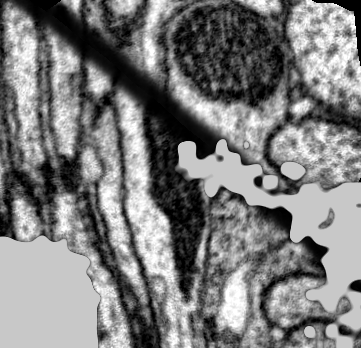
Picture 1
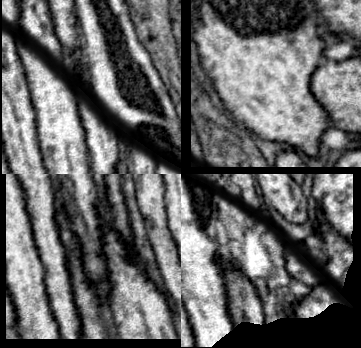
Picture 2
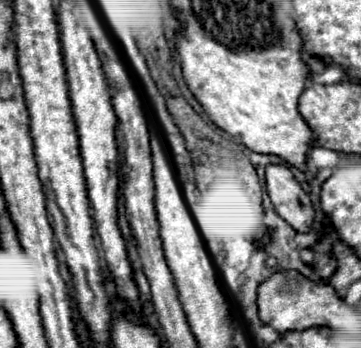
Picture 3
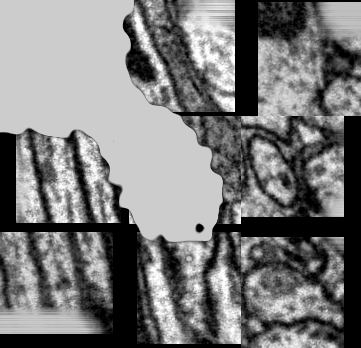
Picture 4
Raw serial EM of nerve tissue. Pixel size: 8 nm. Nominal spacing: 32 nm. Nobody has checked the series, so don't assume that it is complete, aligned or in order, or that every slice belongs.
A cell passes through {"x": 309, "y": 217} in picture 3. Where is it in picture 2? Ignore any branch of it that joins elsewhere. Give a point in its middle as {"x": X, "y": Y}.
{"x": 284, "y": 194}

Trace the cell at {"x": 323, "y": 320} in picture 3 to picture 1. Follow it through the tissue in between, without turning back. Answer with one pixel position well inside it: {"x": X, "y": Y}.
{"x": 292, "y": 302}

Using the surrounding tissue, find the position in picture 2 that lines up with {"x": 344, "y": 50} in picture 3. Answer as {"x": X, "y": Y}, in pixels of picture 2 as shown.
{"x": 355, "y": 26}

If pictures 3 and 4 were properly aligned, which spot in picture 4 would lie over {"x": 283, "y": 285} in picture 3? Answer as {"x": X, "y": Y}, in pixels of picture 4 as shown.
{"x": 273, "y": 278}

